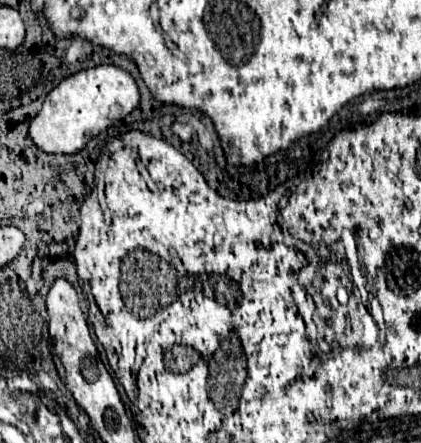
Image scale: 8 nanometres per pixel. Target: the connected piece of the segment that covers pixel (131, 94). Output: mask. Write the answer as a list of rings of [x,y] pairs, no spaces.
[[[98,65],[78,71],[48,93],[42,111],[30,123],[30,137],[36,147],[46,153],[78,153],[92,137],[110,127],[112,121],[108,115],[110,107],[116,103],[124,111],[134,111],[140,105],[138,85],[128,71],[116,65]]]

